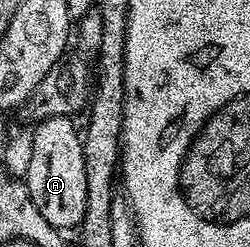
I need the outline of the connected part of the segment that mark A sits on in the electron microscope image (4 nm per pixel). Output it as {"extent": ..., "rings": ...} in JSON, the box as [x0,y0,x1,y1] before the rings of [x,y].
{"extent":[24,117,86,231],"rings":[[[44,117],[32,129],[32,155],[28,162],[28,169],[24,184],[32,203],[36,203],[36,211],[48,219],[53,229],[59,231],[77,230],[84,219],[86,206],[86,176],[84,175],[84,151],[80,129],[73,125],[70,117]]]}

